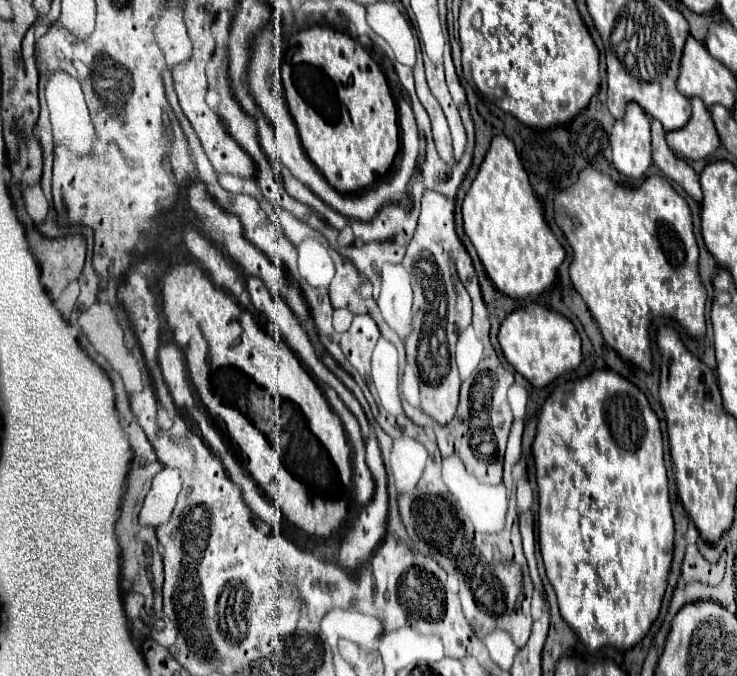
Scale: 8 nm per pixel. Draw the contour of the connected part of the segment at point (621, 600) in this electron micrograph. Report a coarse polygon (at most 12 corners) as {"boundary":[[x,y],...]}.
{"boundary":[[594,371],[532,445],[540,553],[590,652],[658,617],[674,521],[644,393]]}

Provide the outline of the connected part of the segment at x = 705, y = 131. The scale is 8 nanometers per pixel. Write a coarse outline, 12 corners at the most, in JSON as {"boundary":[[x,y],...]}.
{"boundary":[[692,97],[690,121],[666,133],[682,157],[698,161],[720,139],[710,109]]}

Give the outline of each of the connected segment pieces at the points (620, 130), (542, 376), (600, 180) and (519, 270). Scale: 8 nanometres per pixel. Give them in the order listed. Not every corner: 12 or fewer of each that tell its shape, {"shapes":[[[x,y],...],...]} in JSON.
{"shapes":[[[630,103],[614,123],[616,171],[640,179],[652,165],[650,119]],[[538,303],[512,311],[498,341],[508,363],[546,387],[582,361],[580,335]],[[588,167],[556,195],[572,283],[652,371],[648,327],[704,335],[690,207]],[[492,139],[464,231],[498,291],[540,295],[566,251],[512,139]]]}

